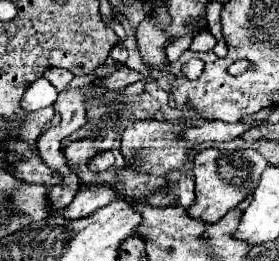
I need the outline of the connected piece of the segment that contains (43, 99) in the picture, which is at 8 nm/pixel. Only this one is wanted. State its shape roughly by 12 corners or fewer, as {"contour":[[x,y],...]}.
{"contour":[[44,77],[29,86],[21,100],[26,111],[51,106],[58,92]]}

